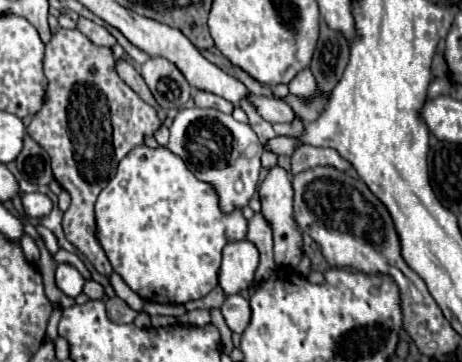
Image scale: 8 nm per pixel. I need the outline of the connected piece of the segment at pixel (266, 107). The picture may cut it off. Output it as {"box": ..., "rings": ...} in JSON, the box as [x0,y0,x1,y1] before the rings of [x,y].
{"box":[250,94,296,122],"rings":[[[250,94],[250,104],[254,104],[258,114],[268,122],[292,122],[296,118],[294,110],[288,104],[284,104],[282,100],[276,100],[276,98]]]}

